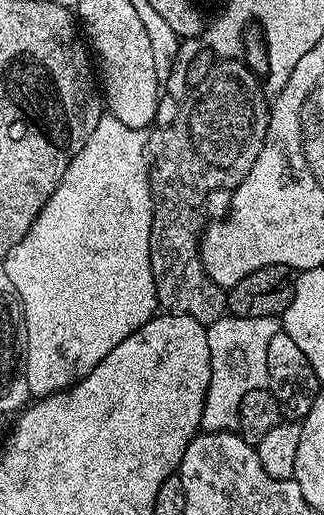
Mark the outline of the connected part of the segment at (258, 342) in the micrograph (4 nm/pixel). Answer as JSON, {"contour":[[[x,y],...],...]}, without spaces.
{"contour":[[[225,315],[207,326],[209,363],[212,377],[201,414],[202,431],[224,432],[237,430],[239,407],[245,394],[268,385],[268,344],[282,329],[277,316],[240,318]]]}

